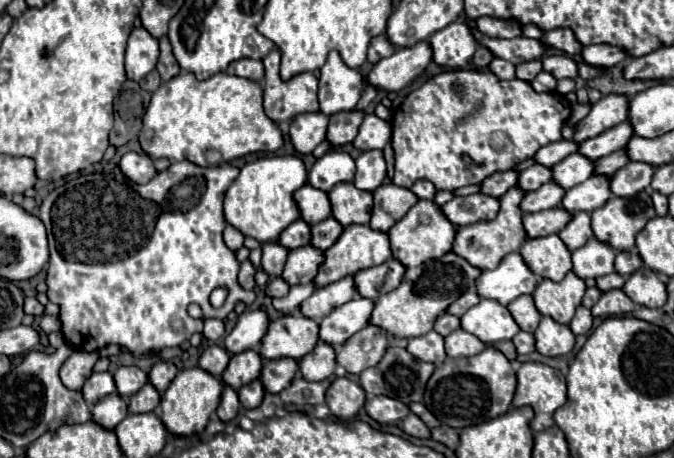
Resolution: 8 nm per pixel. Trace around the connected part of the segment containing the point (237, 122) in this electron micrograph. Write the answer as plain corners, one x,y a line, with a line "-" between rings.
181,72
169,82
163,82
159,90
151,96
151,104
143,116
139,142
151,158
167,158
171,162
189,160
193,164
207,166
207,150
221,152
223,162
241,158
251,152
275,152
283,146
283,132
263,110
263,88
259,82
229,76
225,72
199,82
191,72

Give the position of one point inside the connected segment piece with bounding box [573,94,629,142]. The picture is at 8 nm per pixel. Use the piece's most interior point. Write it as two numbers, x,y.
614,108

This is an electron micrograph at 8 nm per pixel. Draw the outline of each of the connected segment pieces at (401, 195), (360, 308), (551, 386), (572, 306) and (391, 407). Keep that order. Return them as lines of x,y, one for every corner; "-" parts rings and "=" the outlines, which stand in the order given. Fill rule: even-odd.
393,182
381,184
373,192
373,196
375,196
375,204
373,204
369,226
379,232
387,232
419,200
409,188
395,186
=
353,298
351,302
339,306
321,320
321,340
335,348
343,346
355,332
369,324
373,306
375,302
369,298
=
525,362
517,370
517,390
513,406
531,406
535,418
531,430
547,430
553,426
553,412
567,402
565,376
541,362
=
573,272
565,274
561,282
541,280
533,292
535,308
543,316
551,316
559,324
569,324
581,298
585,294
585,282
=
371,396
365,402
365,410
379,424
395,424
409,414
409,408
401,400
389,396

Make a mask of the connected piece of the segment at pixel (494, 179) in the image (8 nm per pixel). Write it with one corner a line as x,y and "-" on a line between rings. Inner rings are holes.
517,170
497,172
497,174
489,176
489,178
481,184
481,192
501,198
501,194
505,194
509,188
513,188
513,186
517,184
517,178
519,178
519,172
517,172

